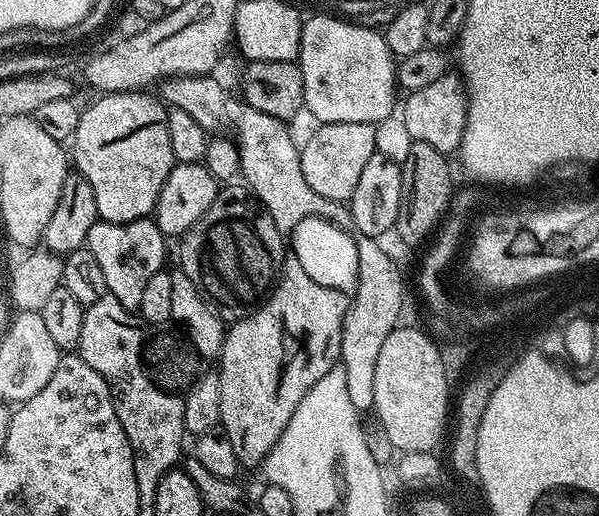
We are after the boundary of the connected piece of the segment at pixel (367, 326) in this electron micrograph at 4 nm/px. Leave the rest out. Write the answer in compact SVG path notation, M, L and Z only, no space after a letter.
M355 234L355 243L360 264L360 282L350 301L347 317L344 318L342 347L339 364L346 371L346 387L354 407L361 411L372 409L374 403L374 370L378 367L378 355L386 335L401 324L400 312L404 309L404 277L396 261L380 246L374 237Z

